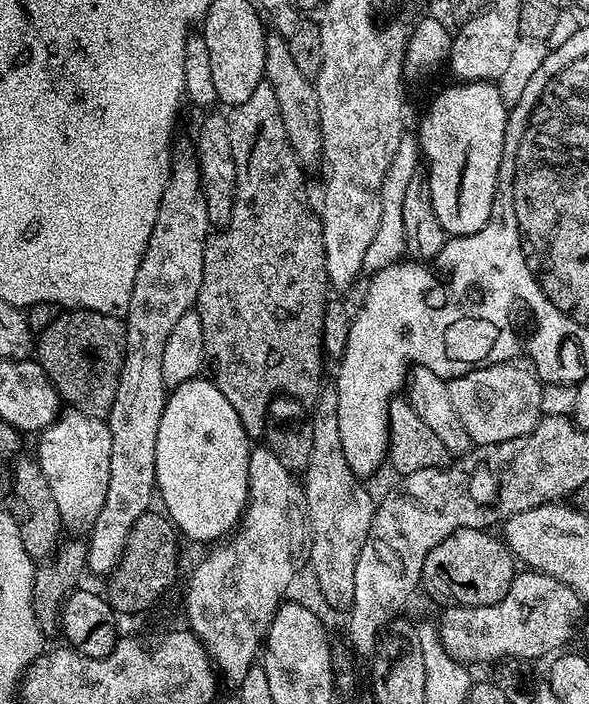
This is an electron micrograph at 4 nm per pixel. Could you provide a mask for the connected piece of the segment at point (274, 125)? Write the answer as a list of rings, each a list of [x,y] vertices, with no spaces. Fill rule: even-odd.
[[[263,80],[254,94],[235,105],[227,117],[236,167],[234,210],[227,228],[213,231],[206,242],[202,286],[194,310],[202,317],[204,359],[210,362],[210,368],[212,364],[212,383],[226,394],[249,437],[260,438],[268,420],[268,407],[276,397],[291,396],[293,400],[312,402],[321,395],[320,378],[326,356],[320,335],[330,285],[324,265],[320,217],[304,201],[302,165],[290,146],[286,126],[282,126],[278,94],[274,94],[272,83]]]

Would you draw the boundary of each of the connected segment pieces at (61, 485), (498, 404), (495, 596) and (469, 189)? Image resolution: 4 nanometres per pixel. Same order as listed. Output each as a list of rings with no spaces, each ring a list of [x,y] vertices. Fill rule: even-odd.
[[[64,410],[52,425],[39,433],[37,440],[40,441],[36,444],[34,456],[40,463],[55,501],[58,502],[63,527],[72,534],[91,533],[96,519],[100,517],[100,511],[104,509],[106,490],[110,486],[110,458],[114,451],[114,433],[109,430],[107,419],[75,410]]]
[[[493,362],[448,380],[450,402],[454,402],[454,410],[458,410],[458,418],[462,418],[462,426],[466,426],[466,434],[470,434],[473,445],[497,444],[510,438],[529,436],[542,419],[542,384],[535,371],[525,368]]]
[[[463,528],[438,542],[424,560],[423,591],[441,596],[448,600],[444,602],[456,606],[486,606],[506,598],[506,590],[510,590],[512,579],[516,577],[518,564],[503,539],[492,534],[483,528]]]
[[[470,80],[452,82],[449,88],[442,89],[420,120],[418,145],[426,168],[428,164],[428,197],[442,230],[449,237],[474,234],[490,218],[509,111],[495,83]]]

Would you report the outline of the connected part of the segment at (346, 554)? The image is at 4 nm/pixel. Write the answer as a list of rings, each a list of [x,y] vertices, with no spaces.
[[[324,394],[315,401],[314,407],[310,412],[312,422],[312,437],[314,444],[310,446],[310,458],[308,459],[308,467],[302,473],[302,487],[304,489],[304,503],[308,506],[308,524],[312,527],[312,559],[310,561],[310,572],[316,575],[316,584],[320,587],[320,596],[332,608],[341,608],[347,610],[352,607],[354,602],[354,566],[358,566],[358,554],[362,554],[362,546],[366,546],[366,534],[370,534],[370,522],[372,516],[376,512],[376,504],[374,496],[363,488],[361,477],[355,476],[350,470],[350,462],[346,462],[346,454],[342,450],[342,438],[338,438],[338,398],[334,394]]]

